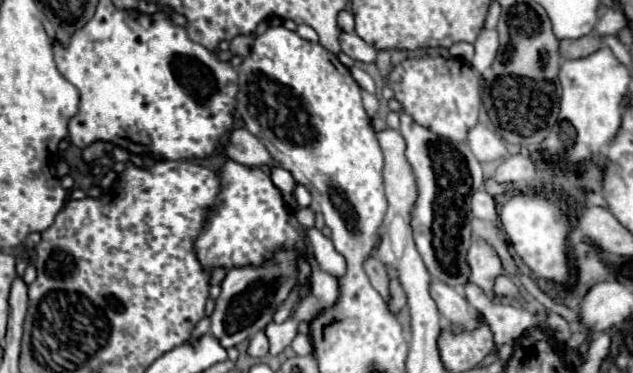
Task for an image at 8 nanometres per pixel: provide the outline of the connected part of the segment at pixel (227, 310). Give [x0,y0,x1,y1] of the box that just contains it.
[210,207,338,349]

